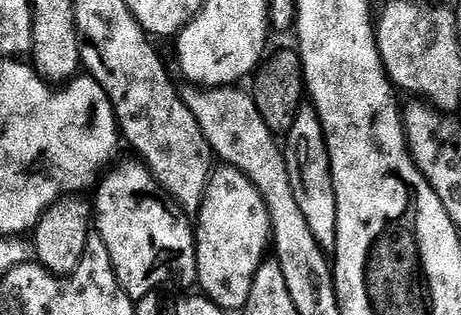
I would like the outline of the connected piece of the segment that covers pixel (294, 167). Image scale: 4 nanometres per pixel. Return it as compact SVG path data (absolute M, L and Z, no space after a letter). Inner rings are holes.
M301 106L294 125L288 131L286 142L288 147L286 143L282 154L287 163L287 173L290 174L294 199L306 217L306 223L312 226L312 235L316 237L316 241L325 251L333 250L340 226L340 197L334 189L328 143L315 107ZM315 215L324 217L315 219Z

